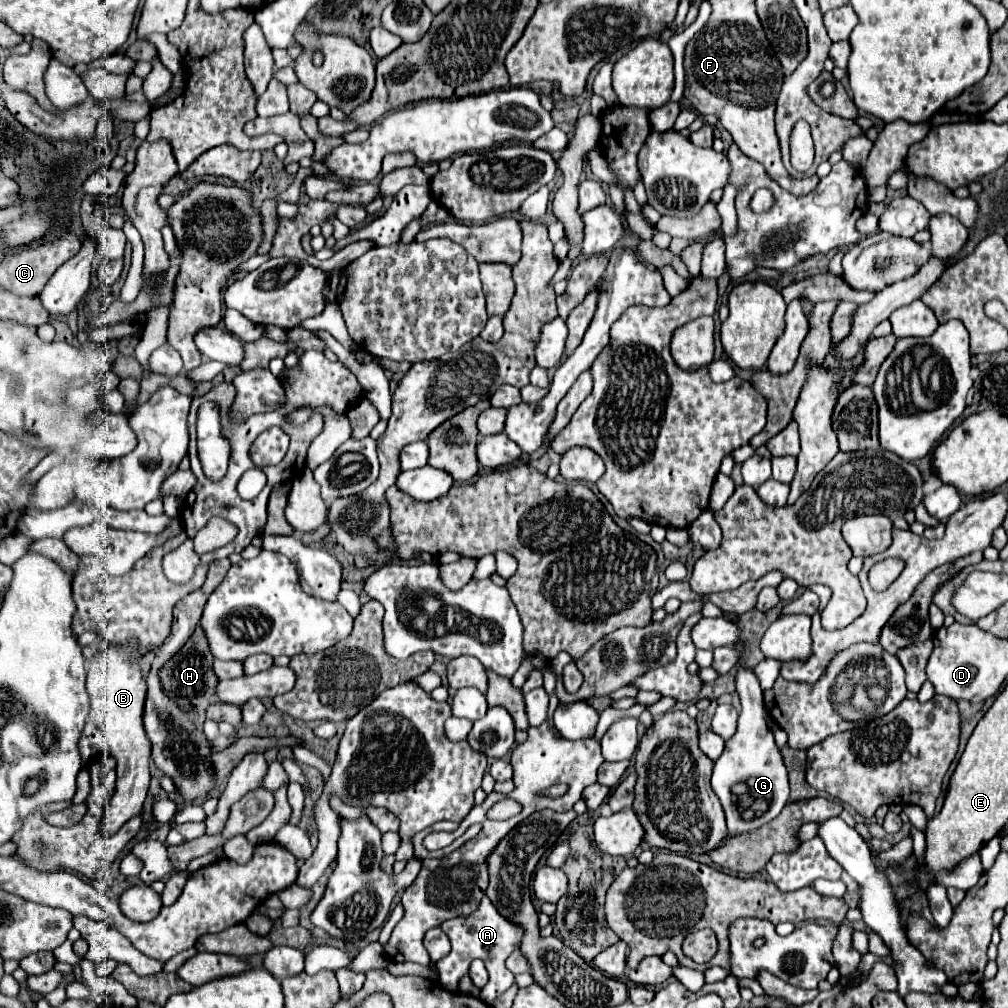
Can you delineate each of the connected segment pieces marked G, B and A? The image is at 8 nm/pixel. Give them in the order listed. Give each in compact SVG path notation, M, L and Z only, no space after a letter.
M744 664L736 672L736 692L742 702L738 728L734 736L726 740L726 748L714 762L712 774L712 790L724 806L730 834L750 832L768 824L788 802L788 770L774 742L772 730L766 724L768 714L762 702L762 688L754 670Z
M128 642L126 646L108 646L108 650L100 652L92 662L86 678L86 690L90 696L90 722L100 726L106 734L110 756L118 766L116 790L110 796L104 812L104 820L100 826L102 836L116 834L124 822L138 816L148 794L150 786L150 742L146 738L142 726L142 710L146 700L146 680L140 672L138 664L132 660L132 652L136 646Z
M484 896L478 910L472 912L470 916L446 920L446 922L442 922L440 928L448 934L448 938L452 942L452 952L446 958L442 958L440 962L436 962L440 984L446 990L456 990L458 988L458 980L468 974L468 966L474 958L484 960L486 970L488 970L489 980L480 996L480 999L486 1004L491 1005L502 992L506 992L514 984L514 974L504 966L504 960L514 950L520 948L522 926L514 926L514 922L510 922L508 918L502 918L502 914L498 914L496 906L490 902L490 898Z

